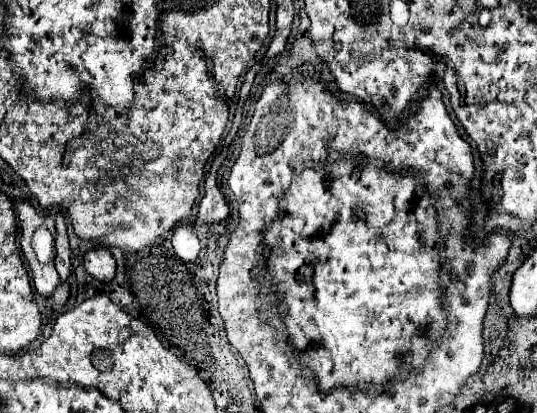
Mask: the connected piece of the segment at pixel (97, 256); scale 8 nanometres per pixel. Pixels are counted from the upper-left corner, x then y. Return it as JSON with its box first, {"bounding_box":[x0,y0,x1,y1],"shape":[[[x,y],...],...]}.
{"bounding_box":[85,248,115,284],"shape":[[[107,248],[89,250],[85,254],[85,270],[93,278],[109,284],[115,278],[115,260],[113,260],[113,256],[111,256],[111,252]]]}

